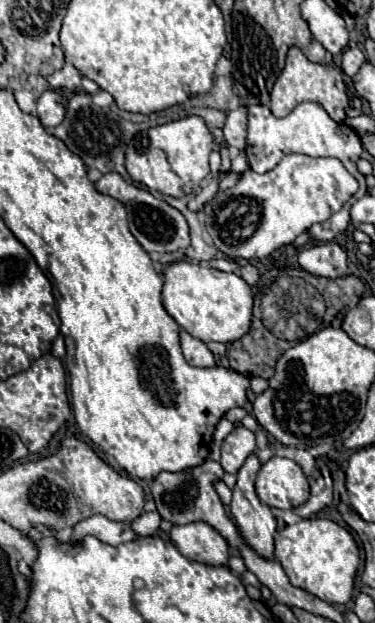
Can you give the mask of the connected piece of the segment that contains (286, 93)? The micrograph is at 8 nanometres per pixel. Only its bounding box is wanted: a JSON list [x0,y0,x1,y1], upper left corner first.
[269,48,349,122]

